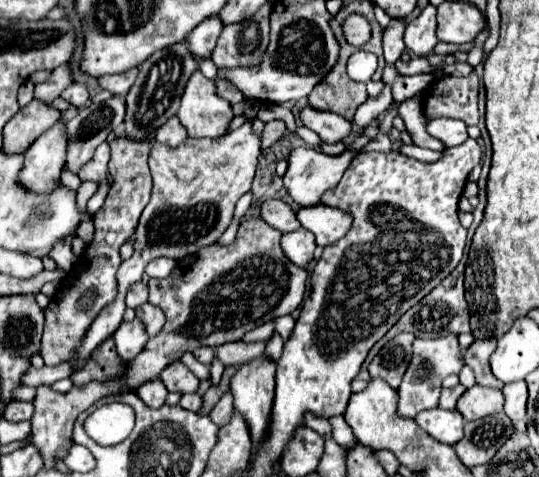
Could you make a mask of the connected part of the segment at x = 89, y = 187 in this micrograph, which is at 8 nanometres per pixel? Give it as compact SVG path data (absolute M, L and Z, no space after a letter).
M93 181L82 182L80 187L78 188L76 202L78 206L77 208L81 214L80 223L87 220L87 218L90 218L86 209L86 205L89 198L91 198L91 196L93 196L96 191L97 183Z

